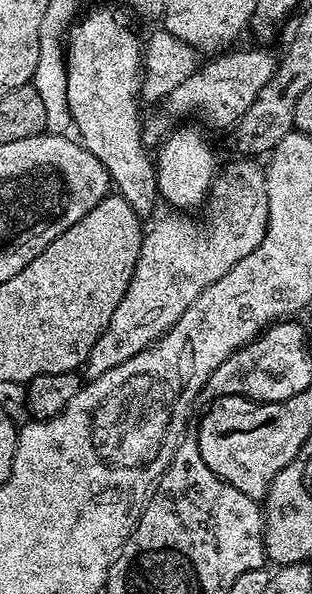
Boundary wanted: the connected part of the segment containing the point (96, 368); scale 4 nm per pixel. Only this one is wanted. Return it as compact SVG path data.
M236 159L233 165L228 165L219 170L218 176L212 182L210 196L206 201L206 210L204 221L195 221L192 215L172 215L176 217L164 217L151 230L145 232L144 242L138 255L138 263L134 267L134 275L130 279L130 287L126 287L126 295L122 303L118 303L118 308L114 310L114 315L110 315L110 323L106 331L90 347L90 355L86 362L87 376L89 378L98 375L106 375L110 367L118 367L118 363L126 363L126 359L134 359L142 351L151 347L158 338L164 334L167 329L174 327L178 319L234 263L246 259L258 243L266 235L268 226L268 196L266 195L266 179L264 178L264 169L256 166L257 162L252 159Z

